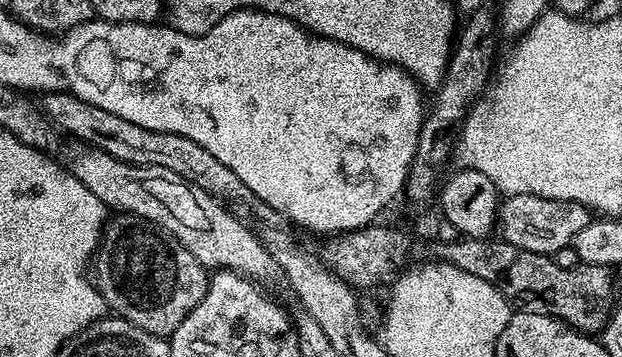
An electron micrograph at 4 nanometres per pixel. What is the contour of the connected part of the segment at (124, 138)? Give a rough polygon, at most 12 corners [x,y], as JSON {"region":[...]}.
{"region":[[67,92],[38,105],[65,135],[114,160],[166,168],[224,204],[274,211],[218,156]]}

